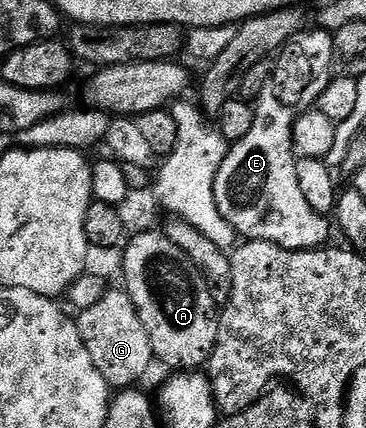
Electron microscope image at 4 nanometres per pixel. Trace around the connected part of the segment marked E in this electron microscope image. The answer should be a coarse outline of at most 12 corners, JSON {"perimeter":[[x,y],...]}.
{"perimeter":[[332,31],[274,59],[253,129],[215,177],[240,239],[317,250],[333,230],[297,184],[295,121],[333,77]]}

